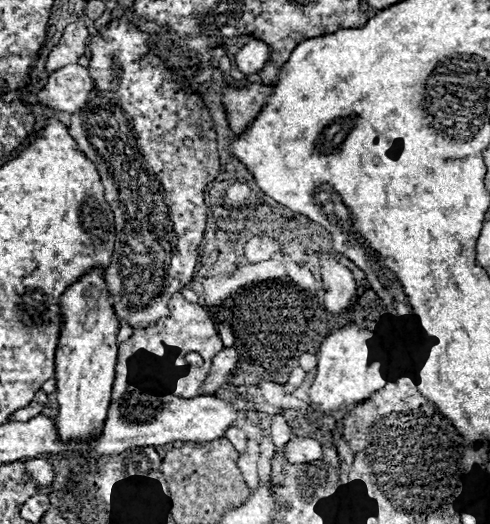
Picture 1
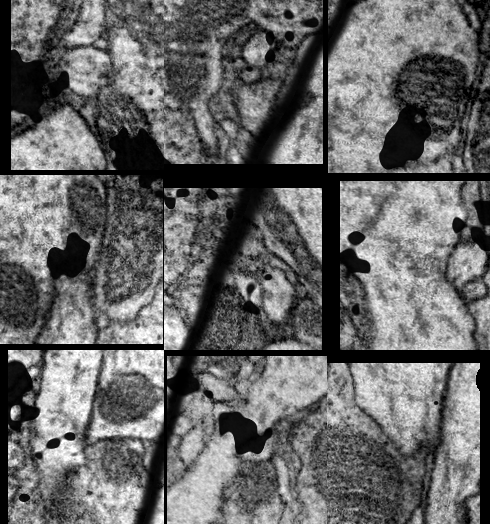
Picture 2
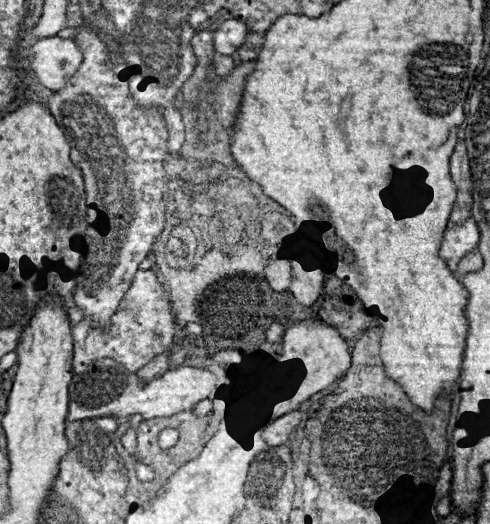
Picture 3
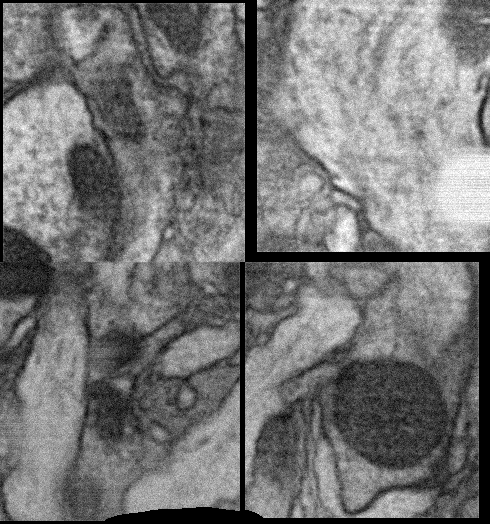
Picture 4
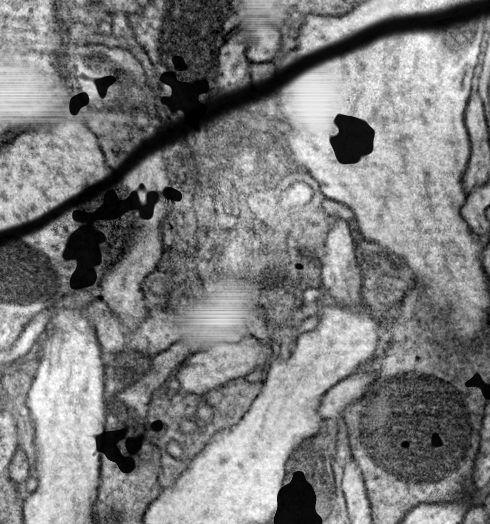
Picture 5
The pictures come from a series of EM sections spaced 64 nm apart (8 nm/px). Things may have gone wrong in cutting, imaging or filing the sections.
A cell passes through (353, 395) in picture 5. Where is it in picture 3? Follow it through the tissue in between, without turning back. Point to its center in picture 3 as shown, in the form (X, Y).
(277, 433)

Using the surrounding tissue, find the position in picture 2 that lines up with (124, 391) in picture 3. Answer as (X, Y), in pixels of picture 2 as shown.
(151, 410)

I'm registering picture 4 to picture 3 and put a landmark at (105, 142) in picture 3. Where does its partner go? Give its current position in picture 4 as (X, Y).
(127, 110)

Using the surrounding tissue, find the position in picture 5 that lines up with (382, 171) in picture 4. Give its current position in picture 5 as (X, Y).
(370, 178)

